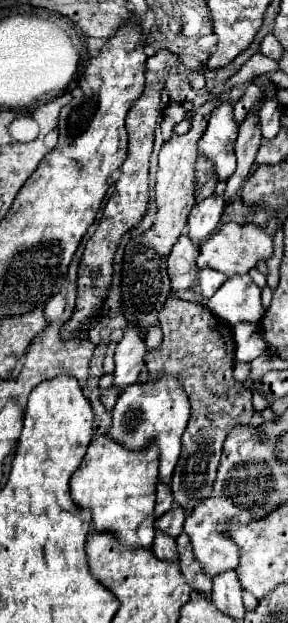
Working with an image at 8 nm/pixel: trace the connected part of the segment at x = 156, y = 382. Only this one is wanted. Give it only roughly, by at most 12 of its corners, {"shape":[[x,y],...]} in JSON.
{"shape":[[148,376],[122,390],[108,434],[160,446],[170,482],[190,418],[182,382]]}

